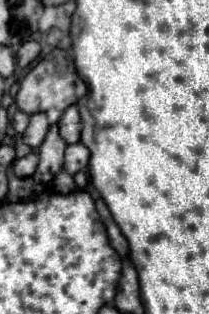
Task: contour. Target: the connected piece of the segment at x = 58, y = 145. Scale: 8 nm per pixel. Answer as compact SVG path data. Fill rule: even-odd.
M53 125L49 135L45 137L45 143L39 147L39 165L33 175L37 181L41 181L45 185L53 183L57 173L63 169L65 147L67 147L67 143L59 137L57 125Z

